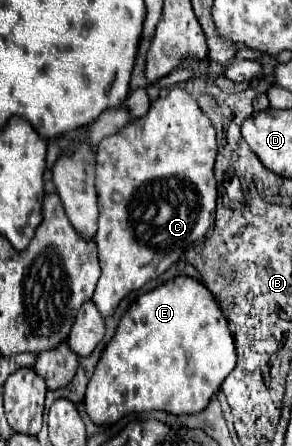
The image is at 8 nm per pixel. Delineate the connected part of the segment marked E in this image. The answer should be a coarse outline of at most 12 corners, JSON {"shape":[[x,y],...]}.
{"shape":[[201,282],[139,296],[85,410],[199,414],[235,368]]}

